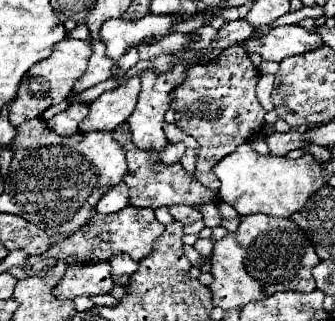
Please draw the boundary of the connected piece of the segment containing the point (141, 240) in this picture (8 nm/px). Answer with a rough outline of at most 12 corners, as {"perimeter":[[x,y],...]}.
{"perimeter":[[151,208],[95,212],[45,256],[65,264],[153,252],[165,226]]}

